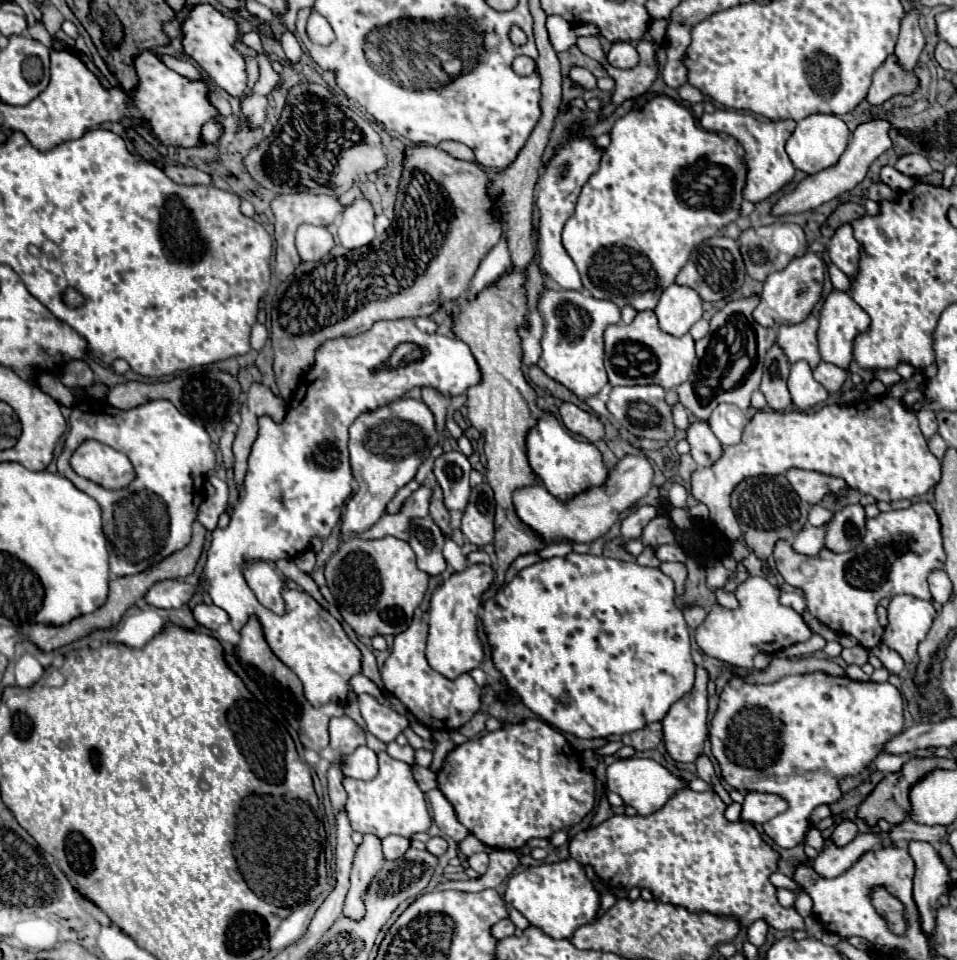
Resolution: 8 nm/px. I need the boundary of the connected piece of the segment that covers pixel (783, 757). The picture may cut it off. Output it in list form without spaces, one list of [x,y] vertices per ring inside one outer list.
[[[824,672],[786,676],[774,684],[748,684],[734,676],[720,694],[718,710],[712,718],[712,754],[720,762],[724,780],[740,792],[774,792],[788,800],[788,810],[764,824],[764,832],[782,848],[804,842],[810,826],[810,812],[820,804],[840,800],[838,780],[862,772],[880,752],[882,744],[902,732],[904,702],[890,682],[856,682],[846,676],[832,678]]]

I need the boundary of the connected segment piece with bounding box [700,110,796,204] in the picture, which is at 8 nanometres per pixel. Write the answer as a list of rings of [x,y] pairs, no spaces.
[[[716,110],[714,114],[702,114],[700,126],[704,130],[710,130],[710,132],[728,134],[728,136],[736,138],[740,142],[740,146],[744,148],[744,152],[746,152],[744,158],[746,158],[746,166],[748,166],[746,186],[742,190],[744,200],[748,200],[752,204],[762,202],[768,196],[782,190],[788,182],[792,182],[796,168],[790,162],[790,158],[784,150],[784,144],[786,144],[788,136],[794,132],[794,126],[796,126],[794,120],[780,120],[780,122],[762,120],[760,122],[758,118],[754,118],[750,114],[740,114],[740,112],[734,112],[734,110]]]

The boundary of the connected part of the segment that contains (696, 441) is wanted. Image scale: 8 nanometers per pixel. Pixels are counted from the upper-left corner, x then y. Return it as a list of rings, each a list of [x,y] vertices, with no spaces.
[[[702,420],[692,422],[686,434],[688,434],[686,440],[690,444],[690,454],[698,466],[708,466],[720,458],[722,444],[720,440],[716,440],[716,436],[712,436],[708,422],[702,422]]]

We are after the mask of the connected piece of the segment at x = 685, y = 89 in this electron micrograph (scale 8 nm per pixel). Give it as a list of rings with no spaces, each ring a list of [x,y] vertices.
[[[690,84],[680,86],[680,88],[678,88],[678,96],[680,96],[684,102],[688,102],[688,104],[696,104],[696,102],[702,102],[702,100],[704,100],[704,96],[700,94],[700,90],[692,88]]]

